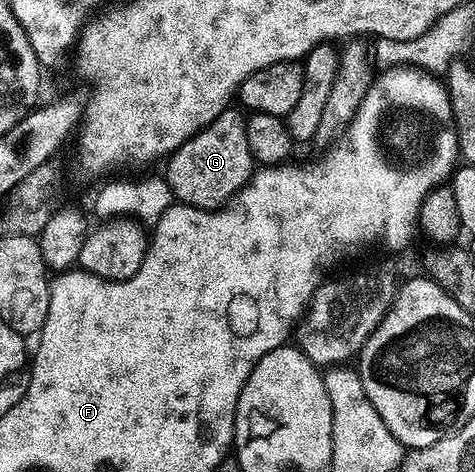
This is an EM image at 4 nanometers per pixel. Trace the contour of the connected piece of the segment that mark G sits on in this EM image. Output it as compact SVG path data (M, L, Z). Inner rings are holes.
M223 109L211 125L195 133L168 156L163 176L174 200L198 211L216 211L225 206L253 175L253 154L247 145L246 116L240 110Z

